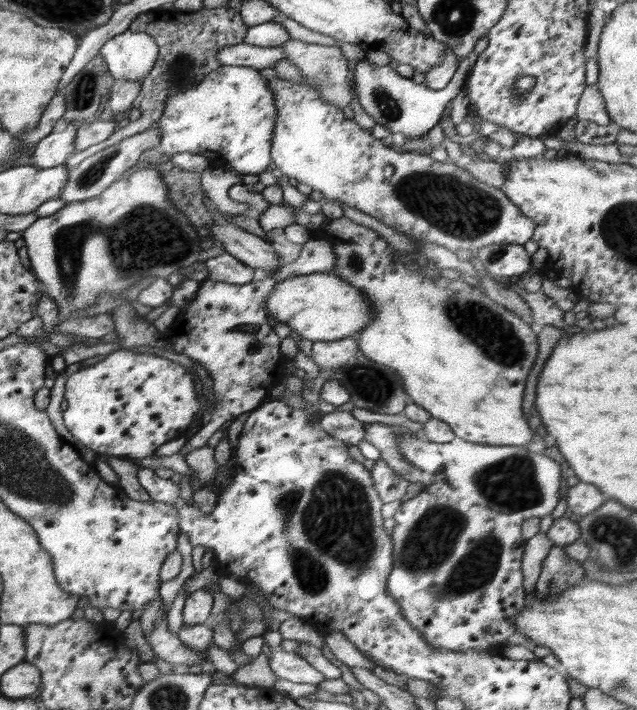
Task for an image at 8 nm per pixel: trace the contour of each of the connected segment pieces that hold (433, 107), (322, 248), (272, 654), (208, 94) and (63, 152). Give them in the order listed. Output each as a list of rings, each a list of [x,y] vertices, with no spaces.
[[[476,51],[466,55],[448,85],[441,90],[432,90],[424,83],[416,84],[412,78],[401,76],[391,66],[376,66],[364,57],[354,67],[354,91],[364,112],[374,118],[376,125],[385,126],[391,134],[401,132],[410,138],[425,138],[426,132],[439,124],[445,108],[464,90],[466,78],[478,55]]]
[[[313,237],[303,244],[301,253],[294,262],[281,266],[268,277],[282,282],[292,276],[331,272],[336,266],[332,244],[320,237]]]
[[[279,630],[270,631],[263,635],[266,652],[269,657],[270,669],[277,677],[296,683],[318,685],[324,680],[324,675],[312,667],[298,653],[286,652],[281,647],[283,640]]]
[[[222,65],[206,74],[196,86],[180,94],[170,94],[156,123],[162,130],[156,156],[170,160],[174,154],[188,151],[204,156],[209,168],[232,170],[238,175],[258,175],[271,161],[276,116],[278,107],[274,103],[273,90],[259,69]]]
[[[79,120],[70,122],[62,132],[51,132],[38,141],[28,164],[48,168],[64,163],[70,154],[76,151],[74,142],[82,123]]]

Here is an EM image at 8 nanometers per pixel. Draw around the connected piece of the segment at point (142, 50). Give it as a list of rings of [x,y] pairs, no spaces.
[[[127,29],[112,36],[99,50],[112,79],[142,82],[158,60],[158,45],[144,32]]]

